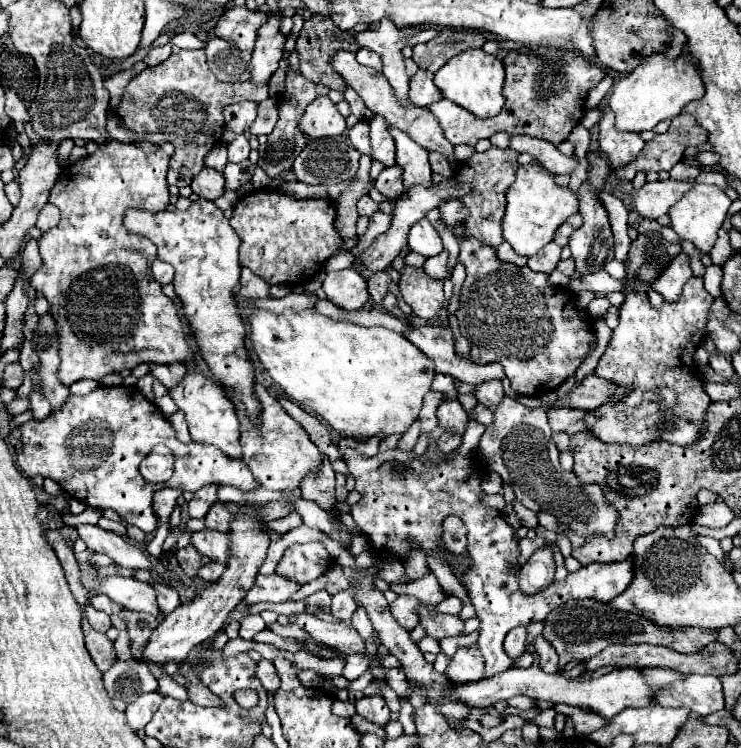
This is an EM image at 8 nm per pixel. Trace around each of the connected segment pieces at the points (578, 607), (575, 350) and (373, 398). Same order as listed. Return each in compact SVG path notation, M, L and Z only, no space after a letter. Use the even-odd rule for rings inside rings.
M570 600L570 602L558 606L556 610L552 610L546 616L542 636L558 652L560 672L562 672L566 662L588 660L610 644L662 644L662 646L668 646L680 654L694 654L700 648L708 646L710 642L718 640L716 630L692 628L692 626L686 626L682 632L664 632L658 624L654 624L642 616L624 614L624 612L614 610L612 606L596 602L596 600Z
M448 200L438 206L440 222L452 230L460 244L458 262L466 268L460 308L456 310L462 336L470 342L468 358L476 364L498 362L510 386L520 396L538 396L556 390L574 376L594 342L594 320L578 308L578 298L566 286L554 286L548 274L534 272L528 266L512 266L496 258L496 248L476 242L464 234L468 210L460 200Z
M254 310L250 314L250 328L254 352L272 380L302 408L322 416L340 436L354 440L368 440L372 436L384 440L392 434L404 434L410 424L416 422L422 398L430 390L436 372L432 362L428 362L428 358L424 358L424 354L420 354L420 350L416 350L402 334L386 328L364 328L350 322L338 322L316 310L304 310L300 314Z

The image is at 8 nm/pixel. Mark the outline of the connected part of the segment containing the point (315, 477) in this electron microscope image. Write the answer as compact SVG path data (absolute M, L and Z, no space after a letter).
M328 460L322 462L318 474L308 474L302 484L302 498L308 498L310 502L316 502L322 510L328 510L332 518L340 518L340 512L336 510L338 500L334 498L334 470Z

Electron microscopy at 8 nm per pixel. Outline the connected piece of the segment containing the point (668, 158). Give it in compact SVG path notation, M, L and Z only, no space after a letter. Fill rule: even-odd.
M678 114L670 122L670 130L646 142L644 150L636 156L636 160L616 170L616 176L622 182L630 182L638 170L640 172L670 170L684 158L684 150L688 146L700 146L706 140L708 132L690 114Z

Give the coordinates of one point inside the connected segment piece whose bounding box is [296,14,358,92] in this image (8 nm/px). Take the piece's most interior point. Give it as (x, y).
(319, 38)

